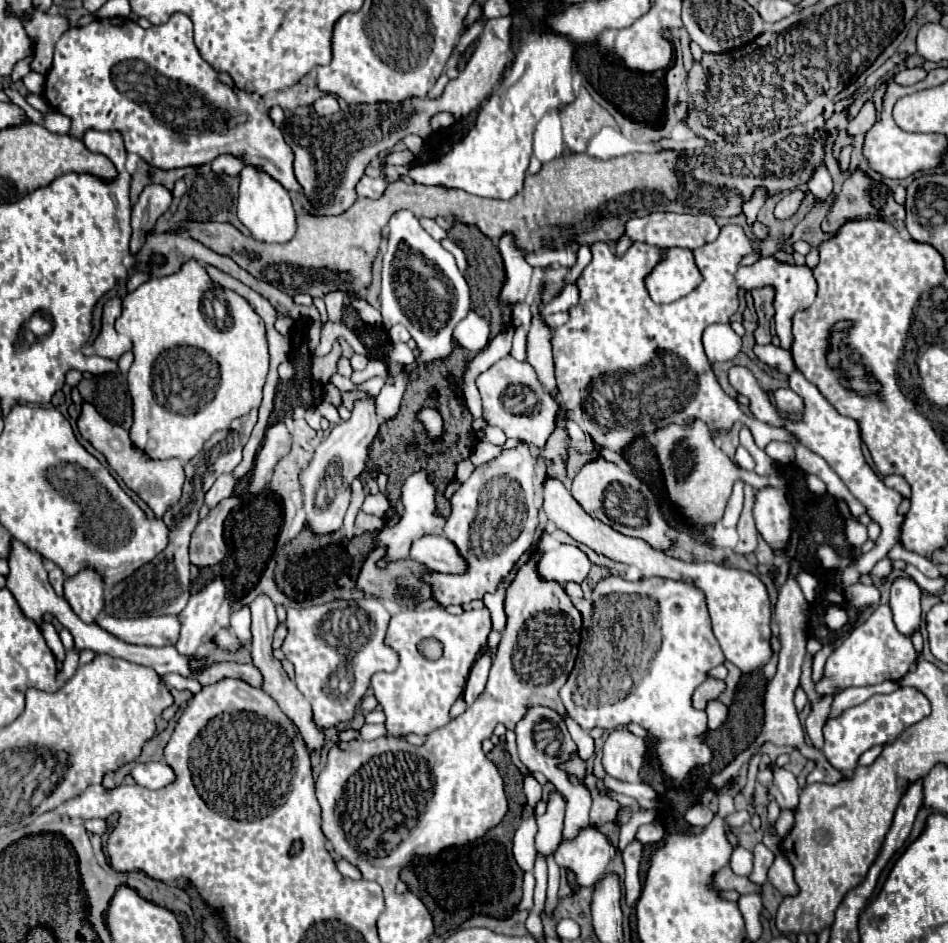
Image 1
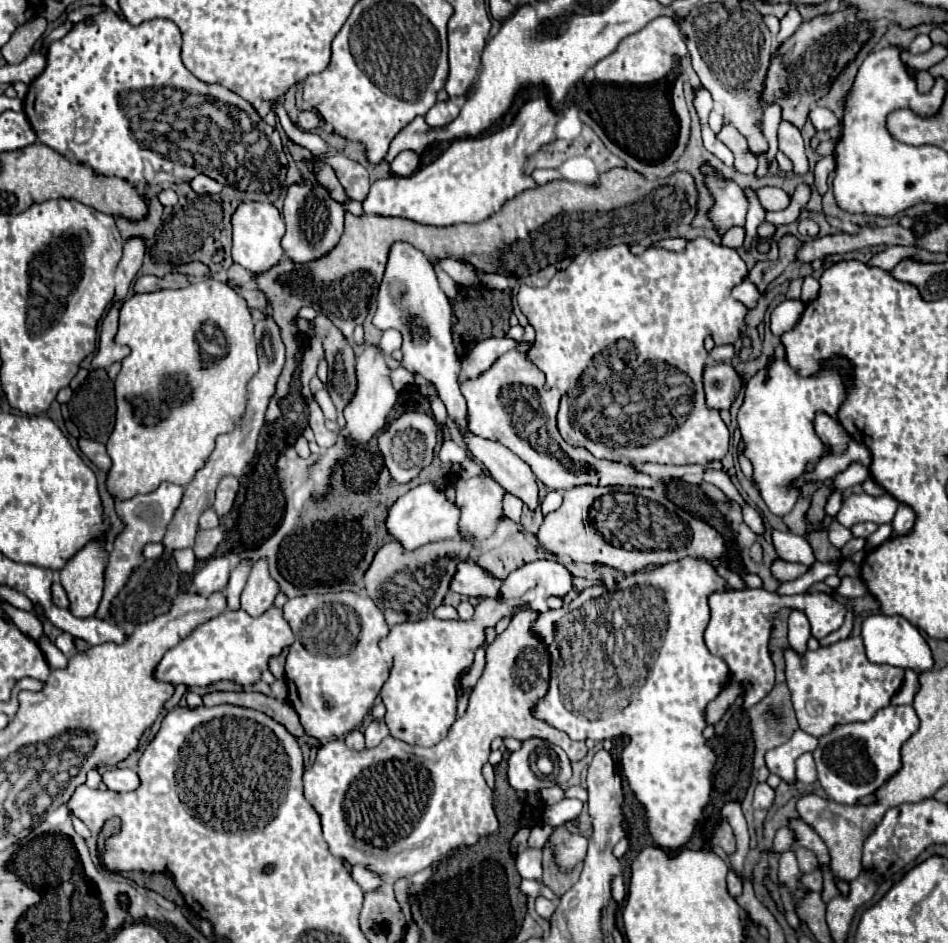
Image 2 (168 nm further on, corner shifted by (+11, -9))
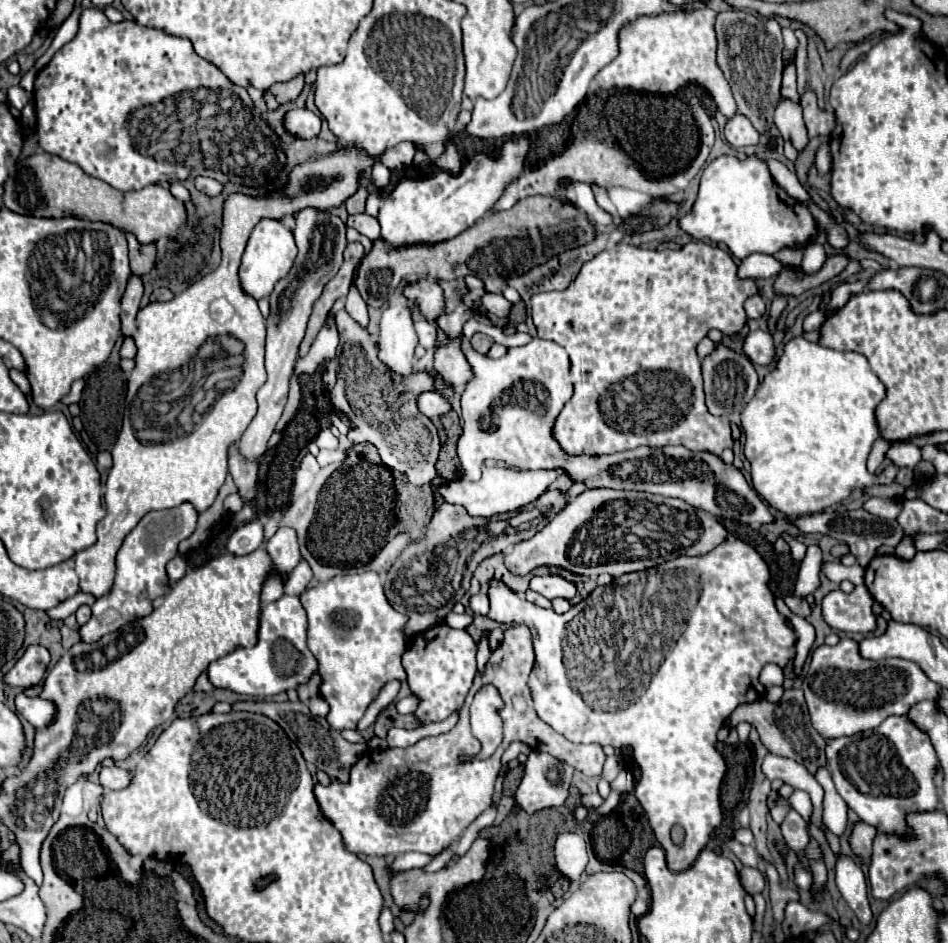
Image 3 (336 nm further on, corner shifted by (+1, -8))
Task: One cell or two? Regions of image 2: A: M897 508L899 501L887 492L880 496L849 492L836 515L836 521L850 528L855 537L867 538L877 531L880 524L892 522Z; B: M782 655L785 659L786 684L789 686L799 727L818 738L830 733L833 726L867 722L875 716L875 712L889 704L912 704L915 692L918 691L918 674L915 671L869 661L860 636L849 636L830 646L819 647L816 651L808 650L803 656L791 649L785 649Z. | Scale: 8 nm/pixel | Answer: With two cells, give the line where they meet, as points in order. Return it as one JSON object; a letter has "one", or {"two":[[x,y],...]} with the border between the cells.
{"A":{"two":[[879,524],[877,522],[864,521],[849,527]]},"B":{"two":[[904,670],[903,681],[898,691],[890,699],[890,703]]}}

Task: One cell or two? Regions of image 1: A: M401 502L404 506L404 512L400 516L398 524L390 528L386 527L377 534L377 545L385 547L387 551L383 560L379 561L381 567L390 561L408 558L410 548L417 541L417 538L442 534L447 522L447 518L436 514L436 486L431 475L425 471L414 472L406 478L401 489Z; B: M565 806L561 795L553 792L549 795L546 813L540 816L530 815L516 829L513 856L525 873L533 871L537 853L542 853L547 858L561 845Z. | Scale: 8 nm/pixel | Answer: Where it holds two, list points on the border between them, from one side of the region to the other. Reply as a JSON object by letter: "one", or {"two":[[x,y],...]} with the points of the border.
{"A":"one","B":{"two":[[536,816],[534,844],[537,852]]}}

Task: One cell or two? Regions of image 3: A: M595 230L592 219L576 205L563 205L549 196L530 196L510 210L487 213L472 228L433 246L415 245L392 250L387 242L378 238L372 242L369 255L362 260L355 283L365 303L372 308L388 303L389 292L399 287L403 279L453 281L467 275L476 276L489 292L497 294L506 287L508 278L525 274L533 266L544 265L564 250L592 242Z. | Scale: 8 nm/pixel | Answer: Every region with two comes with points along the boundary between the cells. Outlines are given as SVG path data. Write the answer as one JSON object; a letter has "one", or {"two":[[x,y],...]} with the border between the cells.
{"A":"one"}

